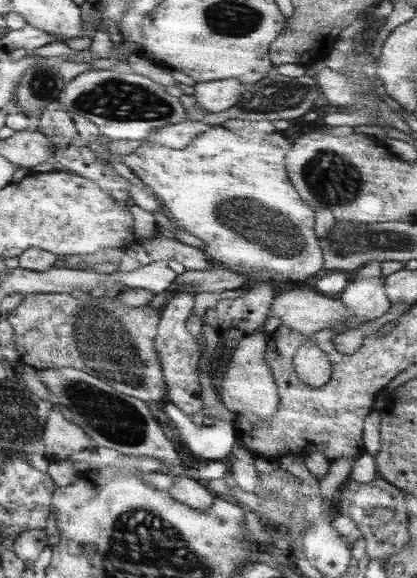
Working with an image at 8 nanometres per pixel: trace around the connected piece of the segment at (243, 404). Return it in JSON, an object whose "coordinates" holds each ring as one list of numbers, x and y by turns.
{"coordinates":[[264,330,254,332,238,342,224,371,219,394,222,406,229,412,251,412,262,422,277,412,280,399,274,376,265,362,267,338,264,333]]}

